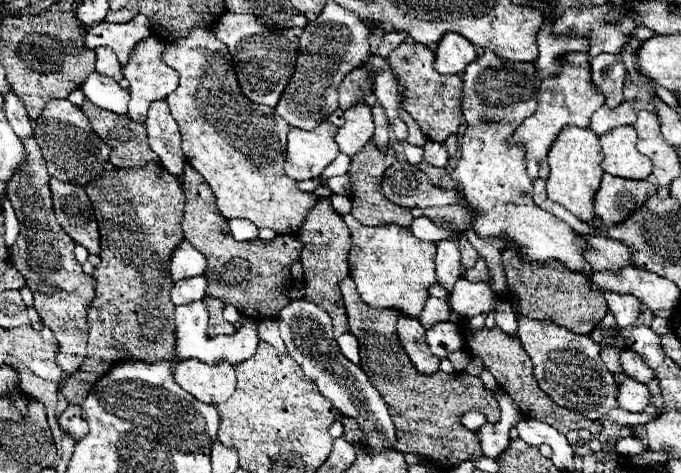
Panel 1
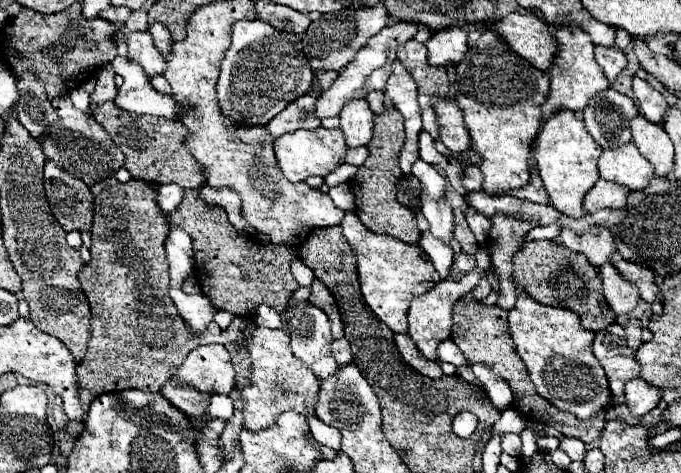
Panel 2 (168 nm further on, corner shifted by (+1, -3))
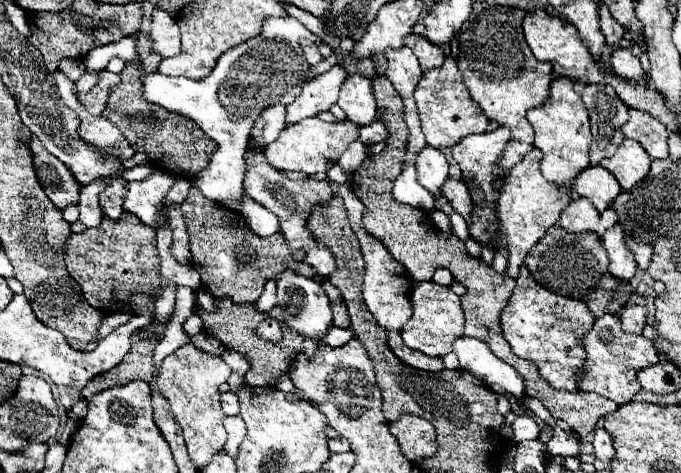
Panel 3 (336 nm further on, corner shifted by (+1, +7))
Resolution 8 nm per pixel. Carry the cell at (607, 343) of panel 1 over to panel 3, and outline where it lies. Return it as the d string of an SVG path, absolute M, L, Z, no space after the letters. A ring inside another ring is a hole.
M616 314L596 318L592 330L582 336L582 346L586 350L586 362L582 366L586 372L580 370L578 390L600 394L614 400L618 406L628 404L632 396L642 390L636 374L648 366L654 366L660 360L652 342L648 342L640 334L626 334L620 328L620 318Z

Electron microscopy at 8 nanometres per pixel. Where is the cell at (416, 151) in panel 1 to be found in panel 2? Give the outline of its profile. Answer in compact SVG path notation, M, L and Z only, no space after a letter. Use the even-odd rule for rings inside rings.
M416 160L412 164L412 174L422 184L422 206L420 212L426 216L430 224L430 232L442 240L444 244L450 244L454 238L454 212L452 208L442 200L446 180L436 172L434 166Z

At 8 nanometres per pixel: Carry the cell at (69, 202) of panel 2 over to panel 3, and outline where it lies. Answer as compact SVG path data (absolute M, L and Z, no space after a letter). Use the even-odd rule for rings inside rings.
M30 138L30 150L38 182L42 184L46 196L54 202L54 206L62 210L70 204L76 204L80 196L80 184L76 182L76 178L72 178L72 172L64 166L64 162L48 154L38 138Z

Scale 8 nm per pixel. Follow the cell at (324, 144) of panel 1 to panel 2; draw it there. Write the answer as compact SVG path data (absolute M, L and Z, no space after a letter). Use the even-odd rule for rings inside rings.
M326 128L296 130L296 132L288 132L276 138L274 152L276 152L276 160L278 160L282 174L290 182L302 182L310 176L326 176L328 172L332 172L344 158L346 142L344 142L344 134L340 134L338 128L334 130L326 130Z

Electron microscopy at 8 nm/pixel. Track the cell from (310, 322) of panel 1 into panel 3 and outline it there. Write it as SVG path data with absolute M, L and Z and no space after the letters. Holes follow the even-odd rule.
M286 268L278 280L278 296L278 304L284 310L284 320L292 330L314 340L322 340L328 334L328 328L332 326L332 306L324 294L324 288L316 280L306 278L292 268Z

